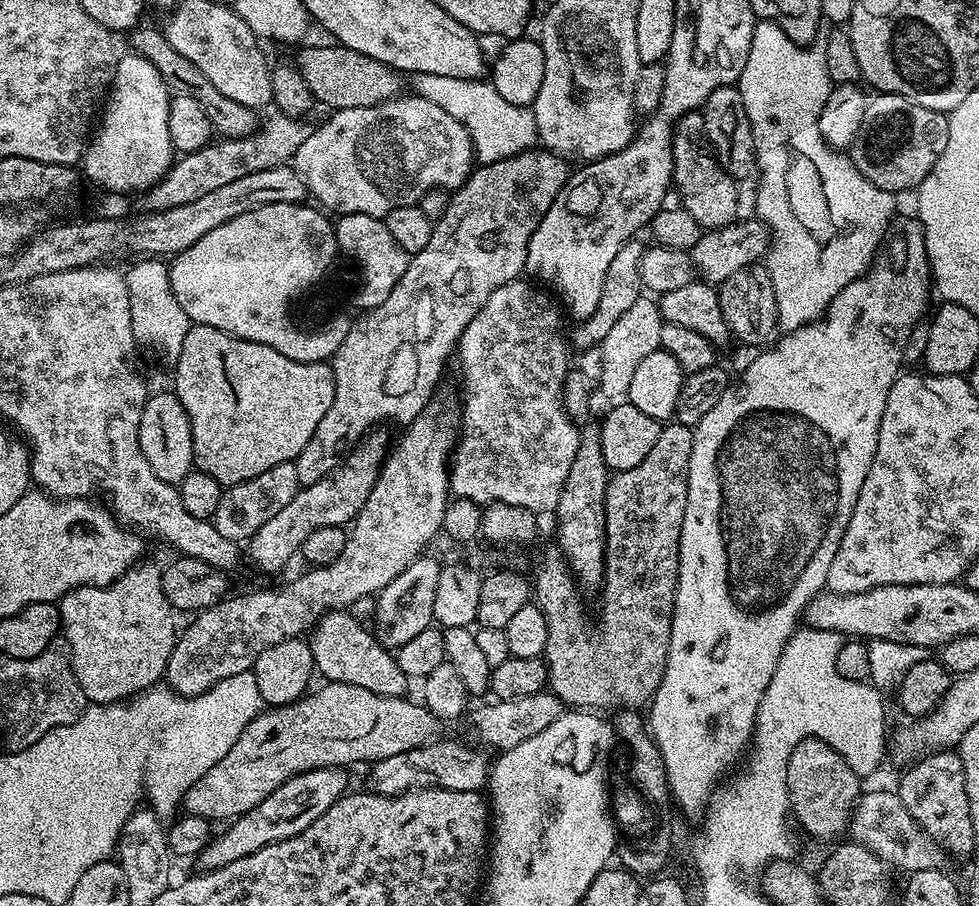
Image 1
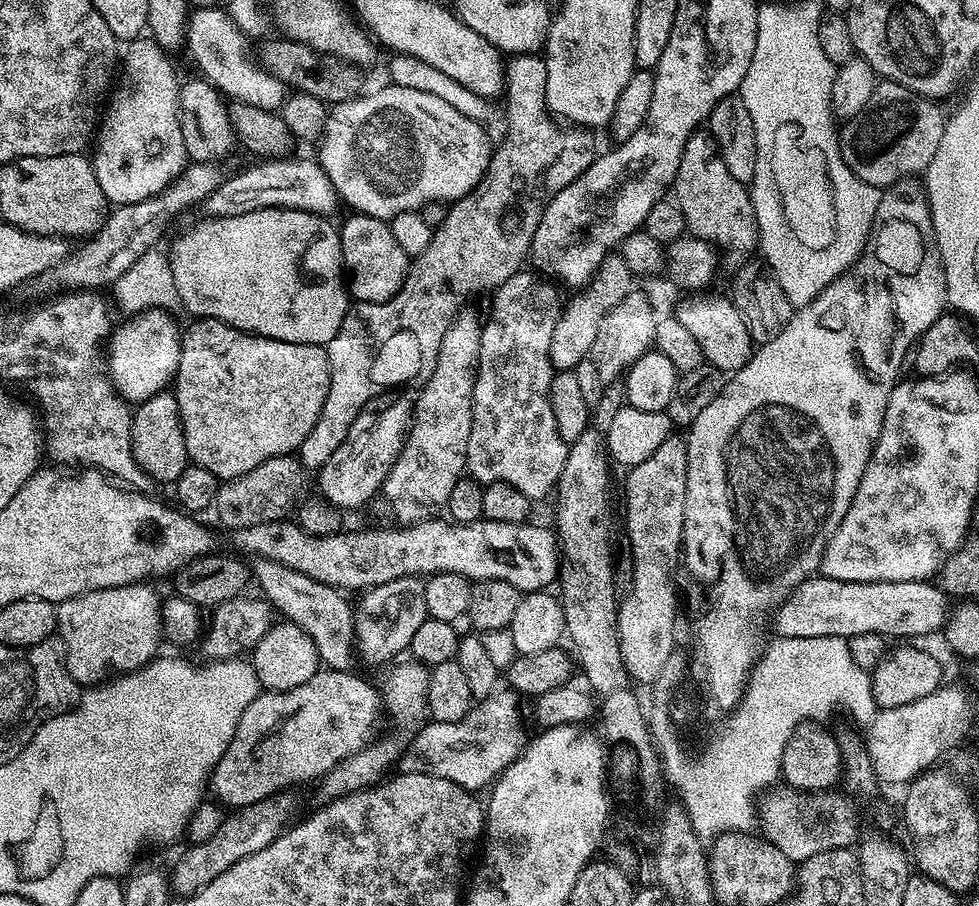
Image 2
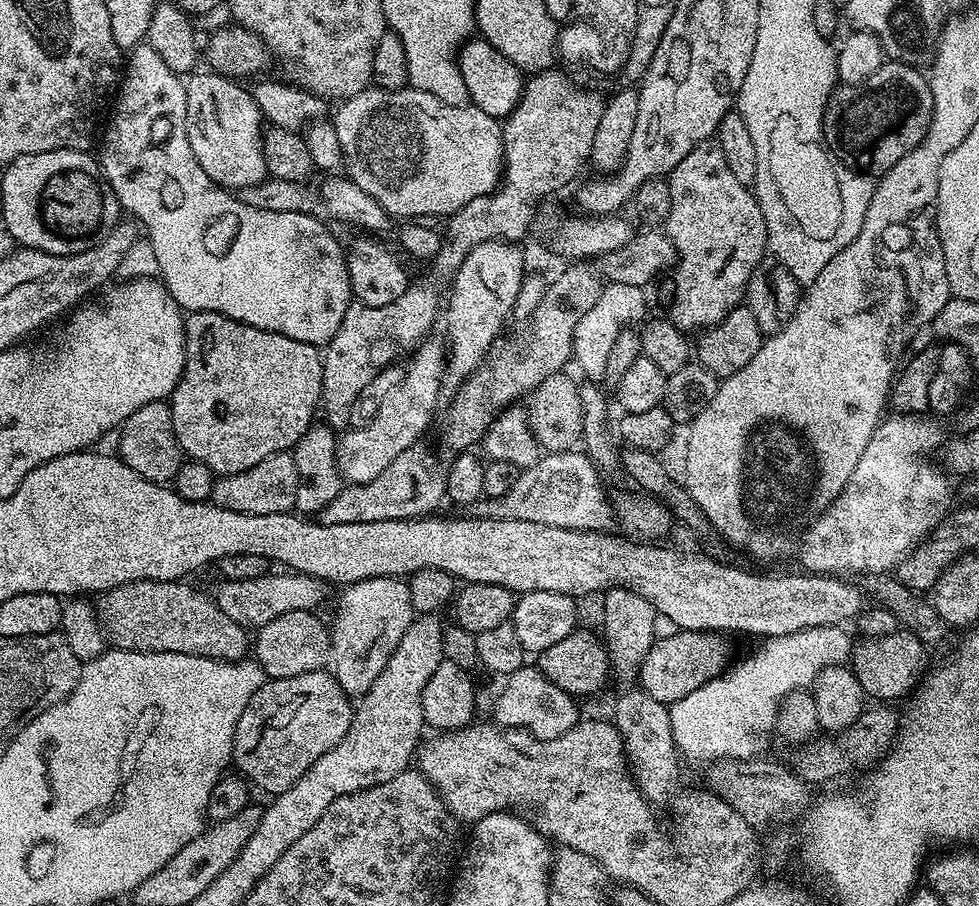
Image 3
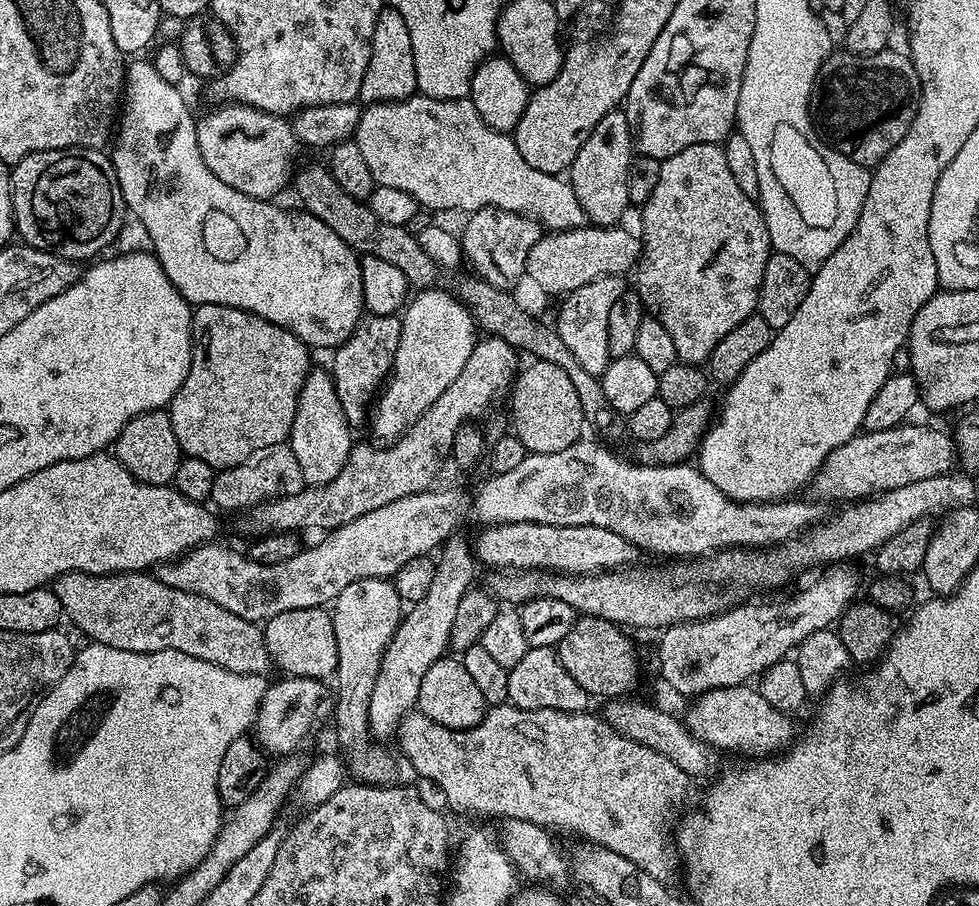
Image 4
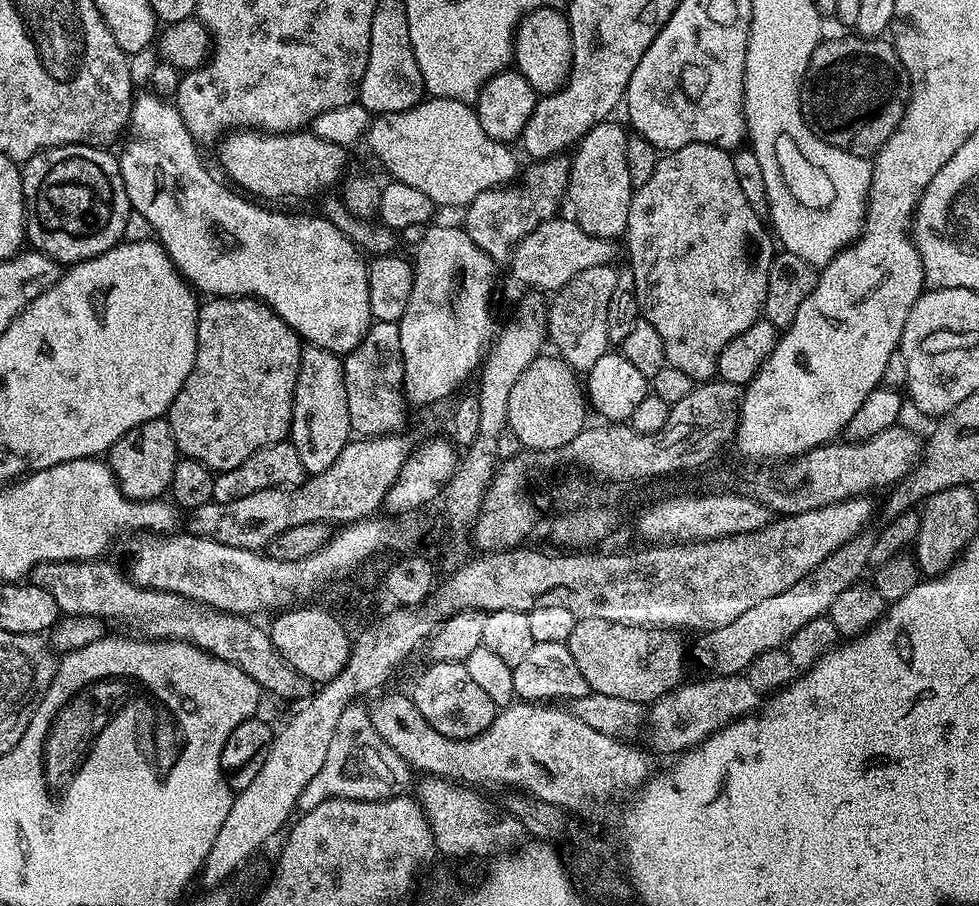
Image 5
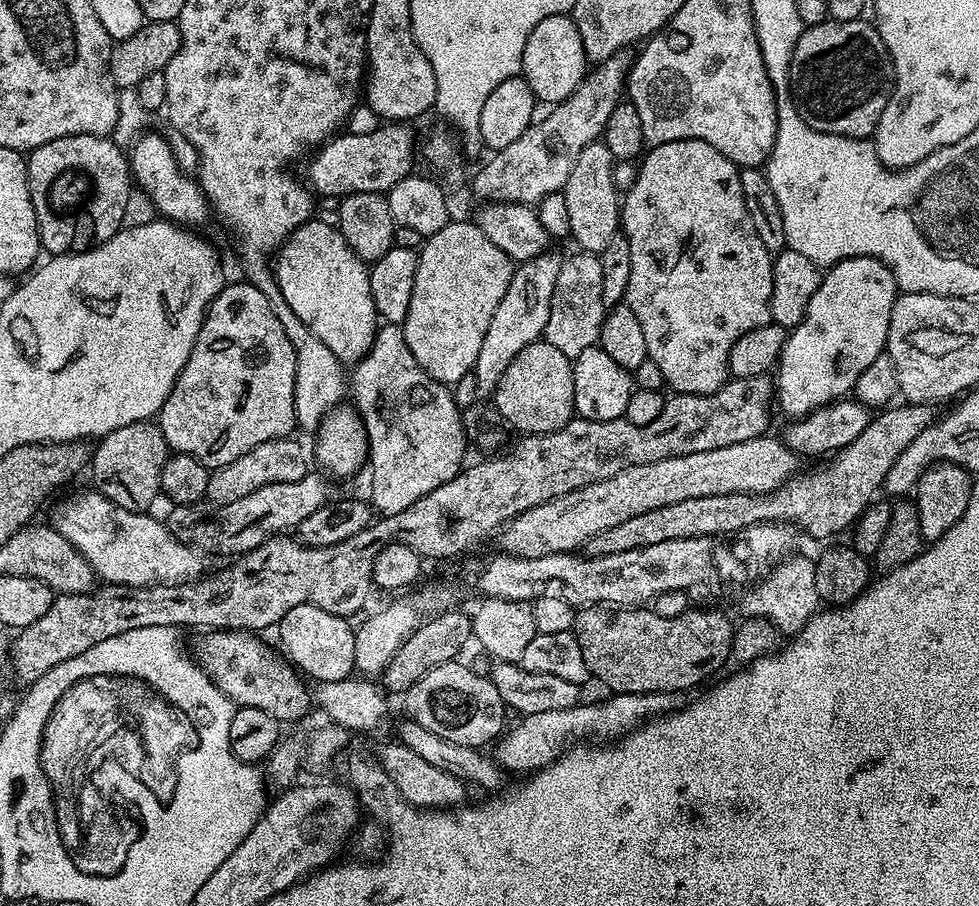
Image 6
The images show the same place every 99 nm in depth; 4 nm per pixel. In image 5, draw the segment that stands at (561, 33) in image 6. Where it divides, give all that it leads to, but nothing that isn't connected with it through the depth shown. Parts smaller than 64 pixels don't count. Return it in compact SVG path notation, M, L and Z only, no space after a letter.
M539 8L521 20L516 27L514 68L530 82L537 94L557 92L567 84L572 69L572 31L567 15L561 9Z

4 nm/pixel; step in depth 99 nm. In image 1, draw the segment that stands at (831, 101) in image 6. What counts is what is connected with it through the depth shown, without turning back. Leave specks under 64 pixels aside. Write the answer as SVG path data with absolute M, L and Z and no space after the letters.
M881 92L873 95L866 106L862 126L850 149L854 167L874 186L893 194L901 194L907 188L919 189L920 183L934 170L934 162L942 158L948 137L947 115L926 106L918 106L902 94Z

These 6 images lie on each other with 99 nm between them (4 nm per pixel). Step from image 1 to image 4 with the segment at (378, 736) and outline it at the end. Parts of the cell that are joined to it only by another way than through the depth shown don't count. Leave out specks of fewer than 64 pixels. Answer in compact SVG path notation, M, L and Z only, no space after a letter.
M289 676L280 678L280 681L269 683L268 689L264 692L264 696L260 699L260 705L256 710L254 719L254 739L265 753L267 751L272 758L288 758L293 755L295 748L300 748L304 744L304 739L312 732L312 727L316 724L316 719L324 712L324 703L329 703L330 696L324 693L325 685L319 680L311 680L310 678L302 678L301 676Z

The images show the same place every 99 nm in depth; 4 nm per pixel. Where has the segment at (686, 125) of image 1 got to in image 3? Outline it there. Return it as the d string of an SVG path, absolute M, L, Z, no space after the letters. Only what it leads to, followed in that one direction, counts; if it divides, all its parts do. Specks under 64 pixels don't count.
M715 139L696 144L694 150L690 150L690 154L674 166L667 182L670 186L670 214L662 228L673 244L678 259L671 273L676 283L676 289L672 292L672 309L666 312L666 316L685 334L696 334L705 328L712 328L726 314L730 314L730 310L745 303L744 292L748 289L750 274L754 274L768 252L766 218L762 218L760 203L756 201L753 189L738 182L730 166L726 166L722 146Z

